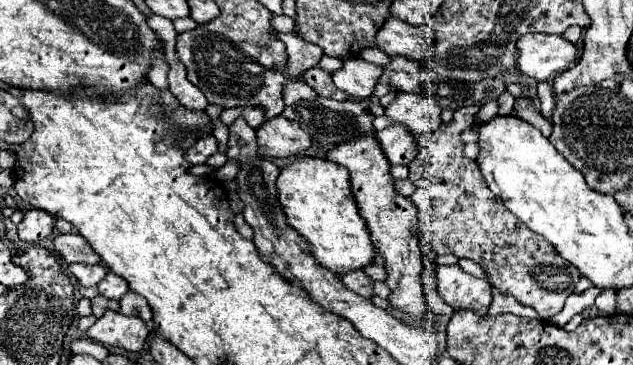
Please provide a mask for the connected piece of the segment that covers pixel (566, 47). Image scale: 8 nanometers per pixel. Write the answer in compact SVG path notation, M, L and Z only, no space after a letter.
M524 34L516 40L516 50L520 52L516 58L516 68L534 80L550 80L554 74L568 70L576 58L576 46L566 42L562 36L552 34Z

